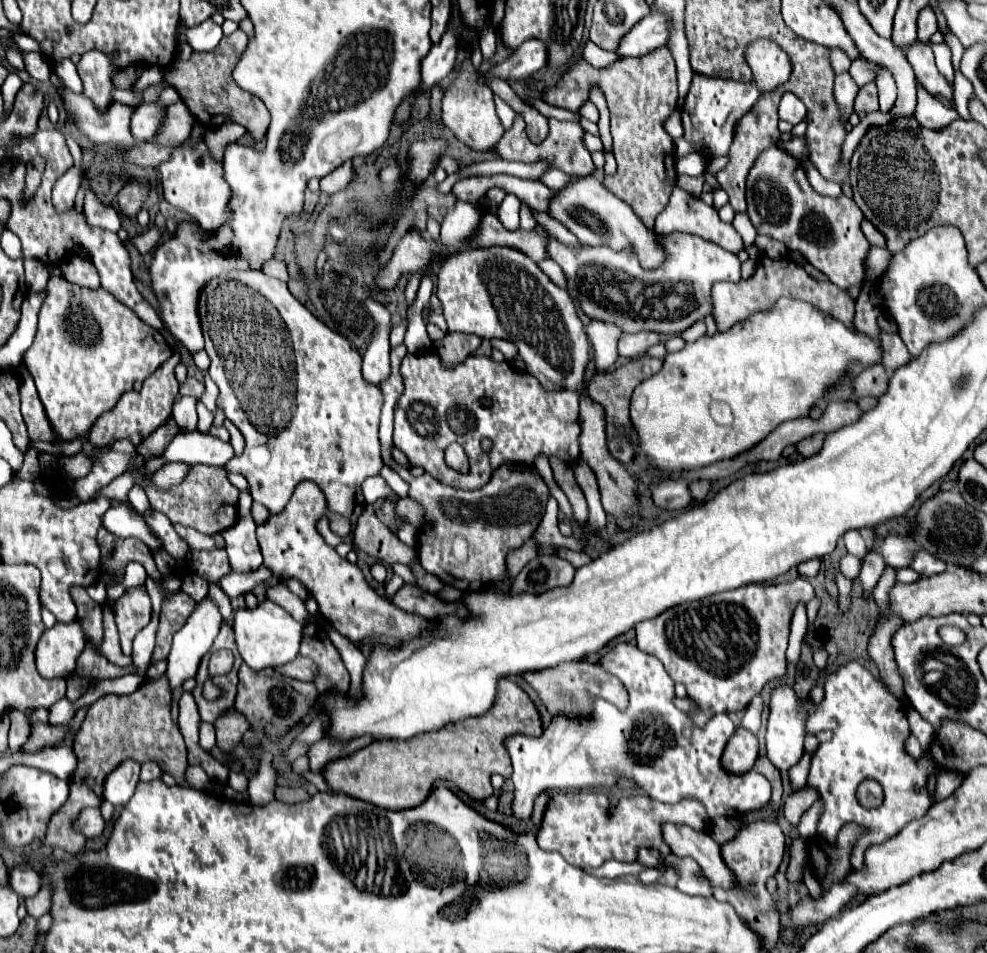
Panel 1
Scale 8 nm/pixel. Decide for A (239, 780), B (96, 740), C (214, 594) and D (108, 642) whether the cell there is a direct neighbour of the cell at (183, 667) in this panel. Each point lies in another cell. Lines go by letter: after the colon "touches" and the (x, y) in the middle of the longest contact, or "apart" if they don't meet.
A: apart
B: touches (168, 682)
C: touches (216, 606)
D: apart

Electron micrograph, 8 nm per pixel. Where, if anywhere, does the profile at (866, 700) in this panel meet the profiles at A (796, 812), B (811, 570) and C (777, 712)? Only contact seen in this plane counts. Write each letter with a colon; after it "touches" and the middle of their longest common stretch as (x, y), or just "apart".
A: touches (815, 791)
B: apart
C: touches (805, 716)

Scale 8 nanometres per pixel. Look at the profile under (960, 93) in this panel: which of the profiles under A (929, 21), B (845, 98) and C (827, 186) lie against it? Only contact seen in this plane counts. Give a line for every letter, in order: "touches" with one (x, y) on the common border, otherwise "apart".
A: apart
B: apart
C: apart

